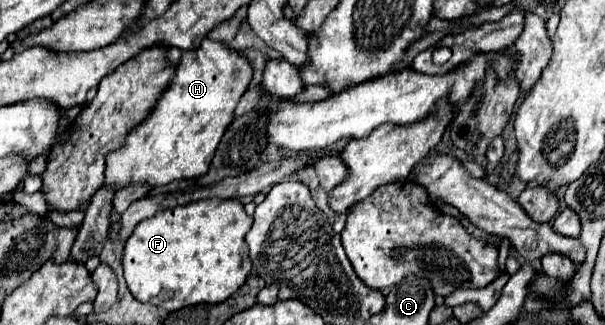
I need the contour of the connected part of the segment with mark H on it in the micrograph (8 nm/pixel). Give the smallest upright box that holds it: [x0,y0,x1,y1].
[105,39,253,189]

